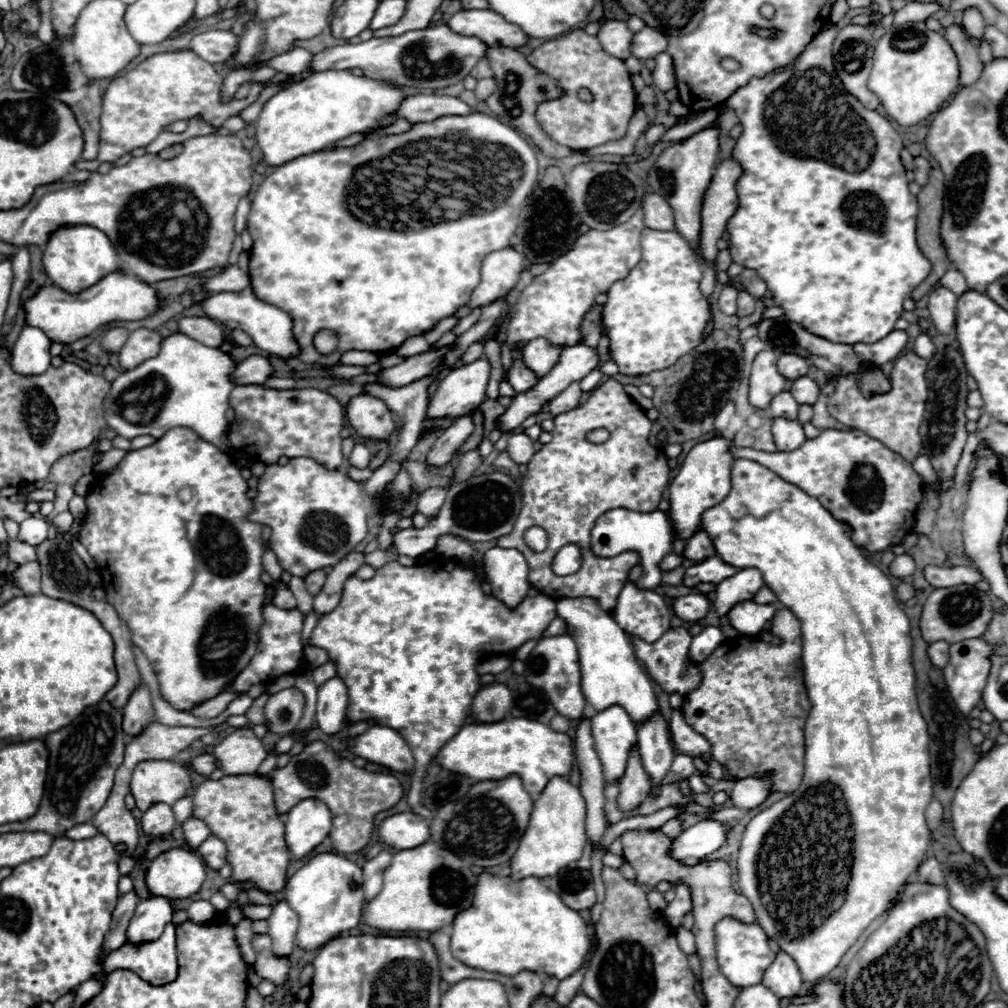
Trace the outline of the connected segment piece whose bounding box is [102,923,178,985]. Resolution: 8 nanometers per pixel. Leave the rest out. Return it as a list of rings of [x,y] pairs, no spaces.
[[[170,923],[158,941],[142,945],[126,943],[118,951],[110,953],[104,961],[102,975],[108,975],[108,971],[116,969],[130,969],[150,985],[172,983],[178,975],[174,929],[176,927]]]

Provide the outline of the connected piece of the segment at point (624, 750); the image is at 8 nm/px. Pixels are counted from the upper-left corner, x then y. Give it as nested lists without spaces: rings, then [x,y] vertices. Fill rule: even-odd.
[[[620,705],[596,713],[590,723],[604,779],[606,783],[618,783],[626,771],[628,755],[636,745],[636,725]]]

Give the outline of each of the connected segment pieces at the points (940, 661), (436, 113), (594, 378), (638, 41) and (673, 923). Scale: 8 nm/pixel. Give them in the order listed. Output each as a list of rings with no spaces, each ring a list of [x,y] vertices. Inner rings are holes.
[[[936,641],[936,643],[930,643],[930,647],[928,647],[928,655],[930,655],[932,663],[940,669],[946,667],[946,663],[948,663],[948,647],[950,647],[950,643],[946,643],[946,641]]]
[[[414,95],[406,97],[398,109],[398,117],[408,119],[410,123],[434,121],[444,115],[468,115],[474,109],[458,97],[448,95]]]
[[[594,369],[594,371],[590,371],[590,373],[580,381],[580,387],[582,387],[582,391],[592,391],[596,385],[600,385],[602,379],[604,379],[602,371],[600,371],[600,369]]]
[[[644,27],[642,31],[634,33],[632,55],[638,59],[652,59],[658,53],[666,51],[666,45],[668,45],[668,41],[660,31],[656,31],[652,27]]]
[[[678,883],[678,885],[674,885],[674,893],[676,893],[676,899],[672,903],[668,903],[668,907],[664,909],[664,917],[670,927],[680,927],[682,917],[692,909],[690,887],[686,883]]]

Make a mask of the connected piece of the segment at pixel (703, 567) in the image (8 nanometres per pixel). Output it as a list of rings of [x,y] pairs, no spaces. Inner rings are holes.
[[[712,555],[700,563],[694,563],[692,567],[686,569],[686,575],[684,575],[684,585],[688,587],[696,587],[698,583],[702,581],[708,581],[708,583],[714,583],[718,585],[720,581],[732,577],[738,569],[732,567],[730,563],[724,563],[718,555]]]

